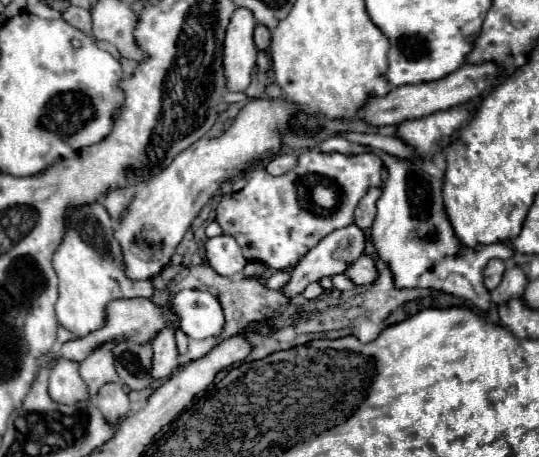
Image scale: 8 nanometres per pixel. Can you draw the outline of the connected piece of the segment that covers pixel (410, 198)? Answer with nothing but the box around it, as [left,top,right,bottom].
[373,156,513,312]

